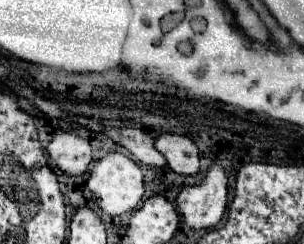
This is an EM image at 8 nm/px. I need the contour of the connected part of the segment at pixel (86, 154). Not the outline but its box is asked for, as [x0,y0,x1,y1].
[46,131,92,177]

